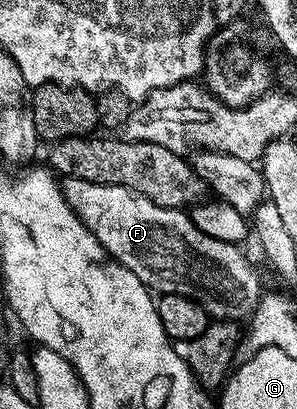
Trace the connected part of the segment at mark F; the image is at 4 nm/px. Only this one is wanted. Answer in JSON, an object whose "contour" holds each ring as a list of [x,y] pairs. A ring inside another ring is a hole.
{"contour":[[[64,176],[61,187],[73,214],[103,243],[112,260],[137,274],[152,293],[193,298],[216,321],[246,321],[258,306],[259,276],[243,257],[244,249],[238,244],[209,238],[209,234],[197,230],[186,211],[157,206],[120,184],[98,184]]]}

